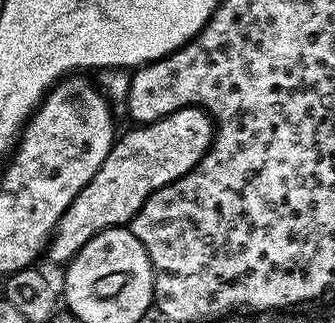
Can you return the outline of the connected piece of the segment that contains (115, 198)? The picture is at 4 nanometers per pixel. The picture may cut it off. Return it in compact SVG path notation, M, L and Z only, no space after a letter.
M183 108L161 120L132 126L112 145L106 162L86 182L74 202L56 223L56 230L46 249L47 259L60 266L67 265L100 231L120 225L131 225L142 210L146 198L162 186L182 178L208 153L214 135L214 121L203 108Z

